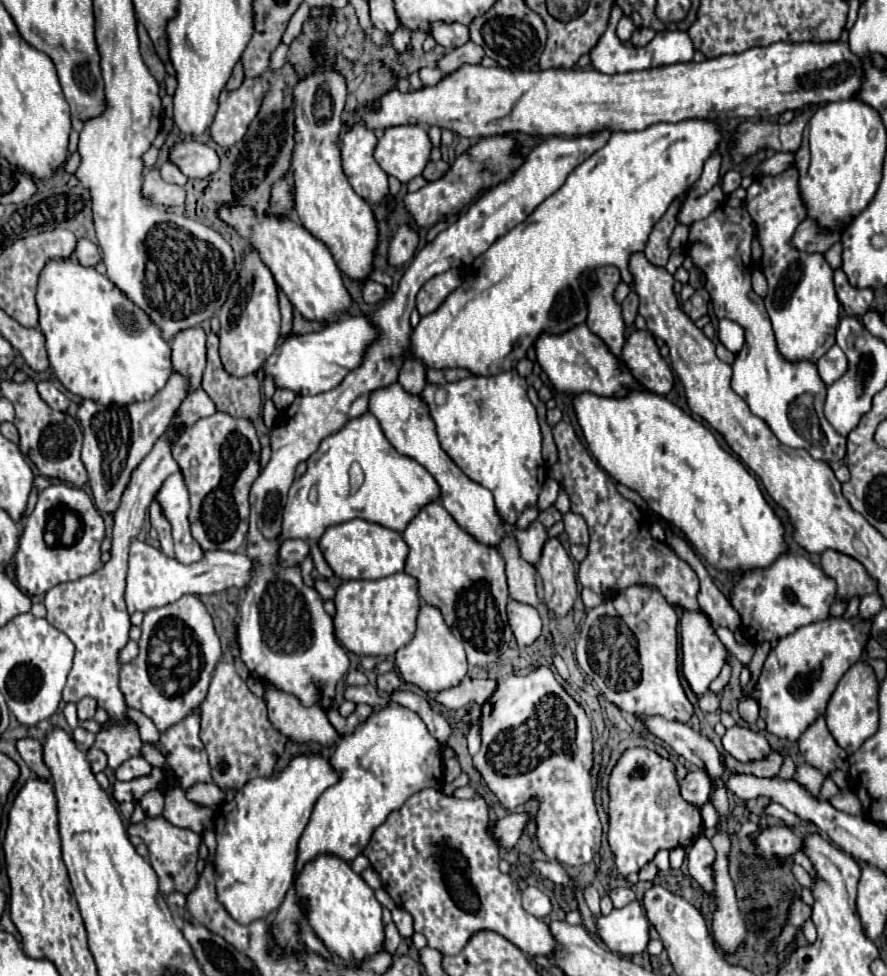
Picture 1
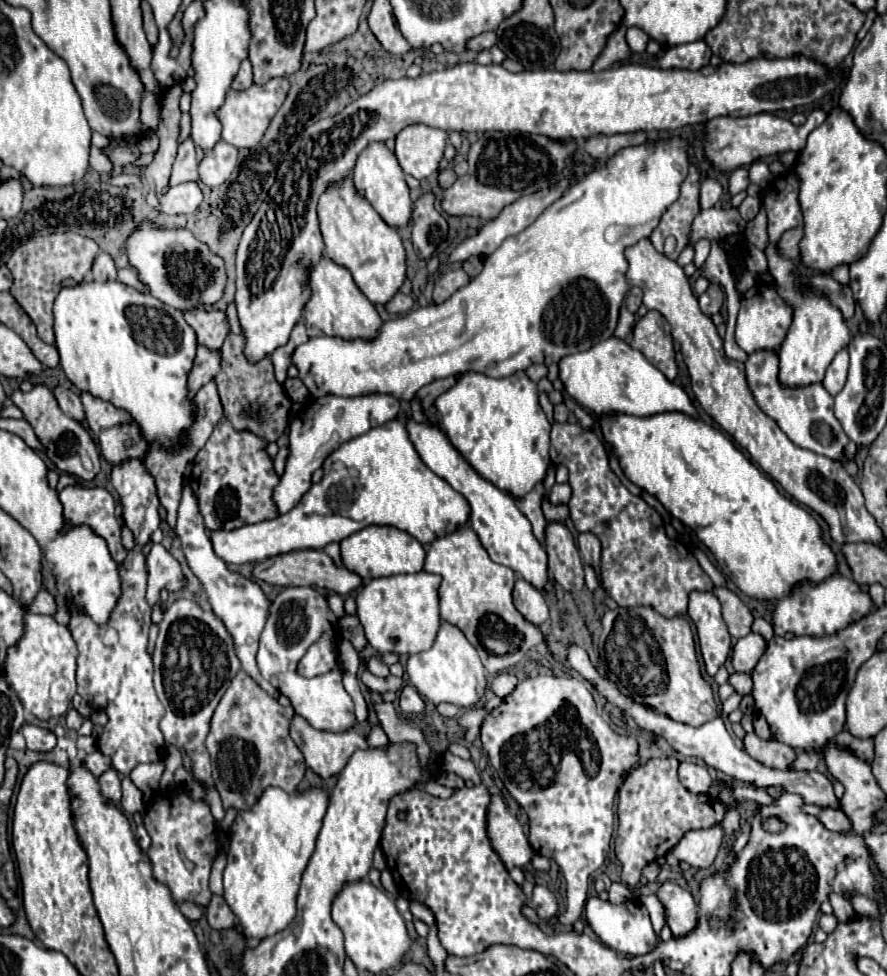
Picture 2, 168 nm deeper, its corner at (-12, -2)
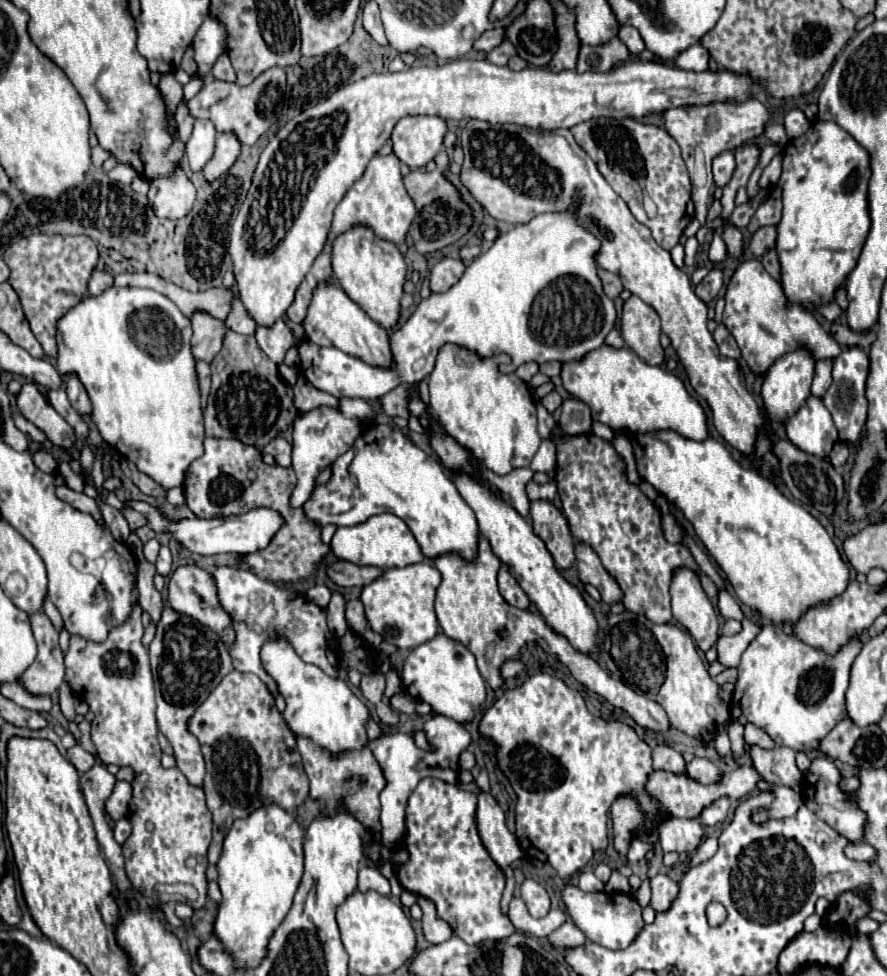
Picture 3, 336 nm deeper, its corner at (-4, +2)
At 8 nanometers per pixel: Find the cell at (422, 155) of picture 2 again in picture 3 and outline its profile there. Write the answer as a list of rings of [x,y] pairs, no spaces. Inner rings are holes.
[[[435,115],[403,117],[391,135],[393,153],[411,169],[425,167],[441,149],[447,123]]]

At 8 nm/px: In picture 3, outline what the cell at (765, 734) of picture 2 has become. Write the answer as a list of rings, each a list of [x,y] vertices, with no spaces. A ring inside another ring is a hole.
[[[753,723],[745,725],[745,741],[747,741],[747,745],[757,745],[757,747],[763,747],[763,749],[773,749],[775,747],[773,739],[763,729],[755,727]]]

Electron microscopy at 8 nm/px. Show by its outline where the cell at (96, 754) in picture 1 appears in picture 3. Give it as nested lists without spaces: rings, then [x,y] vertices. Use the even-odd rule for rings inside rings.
[[[79,745],[67,749],[67,761],[79,771],[79,773],[87,773],[93,765],[95,765],[95,757],[91,753],[87,753],[85,749],[81,749]]]

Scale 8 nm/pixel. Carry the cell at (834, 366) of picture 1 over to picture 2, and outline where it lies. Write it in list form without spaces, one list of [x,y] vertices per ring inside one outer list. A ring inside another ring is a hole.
[[[841,349],[835,359],[831,361],[831,365],[827,367],[827,373],[825,373],[825,379],[823,379],[823,387],[831,393],[831,395],[837,395],[845,381],[847,381],[847,373],[849,373],[849,353],[847,349]]]

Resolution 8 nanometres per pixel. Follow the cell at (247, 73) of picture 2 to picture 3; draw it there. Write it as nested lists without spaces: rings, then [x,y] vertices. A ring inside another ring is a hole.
[[[227,53],[219,55],[219,59],[215,61],[215,65],[211,67],[211,75],[215,79],[221,79],[221,81],[235,81],[235,71],[231,67],[231,61],[227,59]]]

